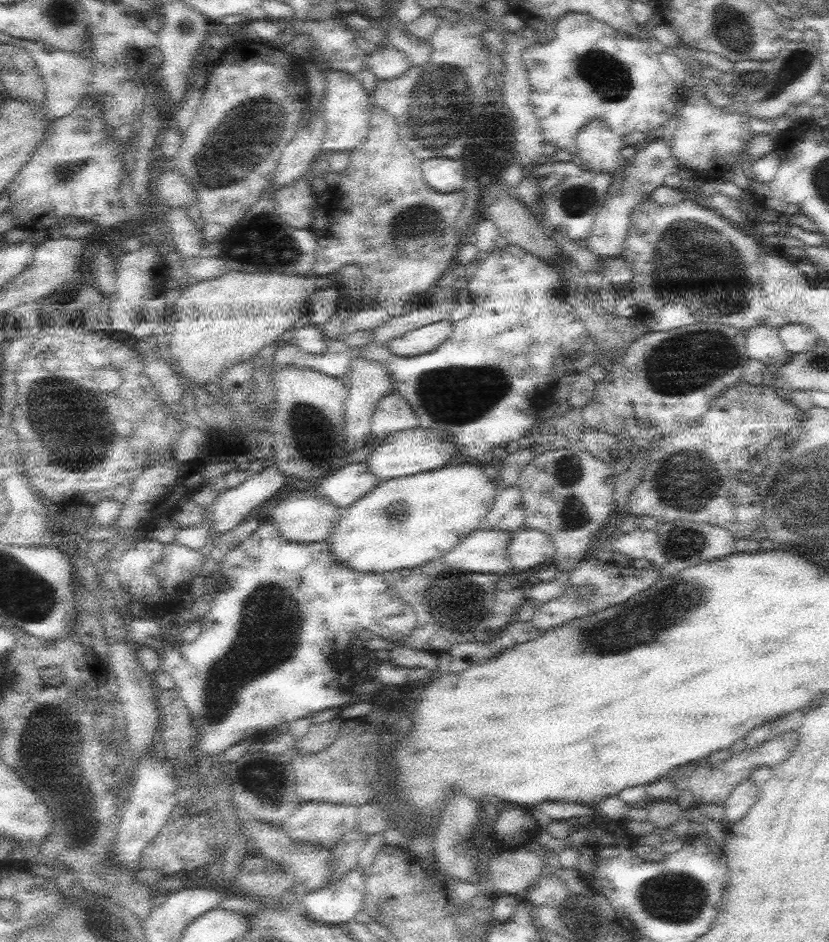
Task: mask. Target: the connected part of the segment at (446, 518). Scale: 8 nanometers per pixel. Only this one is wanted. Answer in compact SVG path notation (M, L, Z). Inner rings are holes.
M480 462L447 466L422 472L420 475L386 480L350 505L350 509L341 512L338 525L327 540L331 542L331 551L335 557L358 572L383 574L392 570L422 566L444 556L469 534L482 528L500 487L498 480L488 478Z

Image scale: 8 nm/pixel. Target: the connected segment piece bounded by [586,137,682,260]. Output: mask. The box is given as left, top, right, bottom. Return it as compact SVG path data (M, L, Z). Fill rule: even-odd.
M662 137L652 142L646 141L646 144L623 164L623 169L613 178L604 204L595 216L586 248L596 252L602 260L614 260L614 256L620 255L626 244L633 210L662 186L668 174L679 174L682 172L681 169L671 151L671 146Z

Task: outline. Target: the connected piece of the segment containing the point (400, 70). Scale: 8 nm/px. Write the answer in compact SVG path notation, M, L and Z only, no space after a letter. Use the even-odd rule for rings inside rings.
M385 42L381 48L367 56L365 68L369 67L379 80L396 80L412 67L412 61L404 52L398 51L390 42Z

